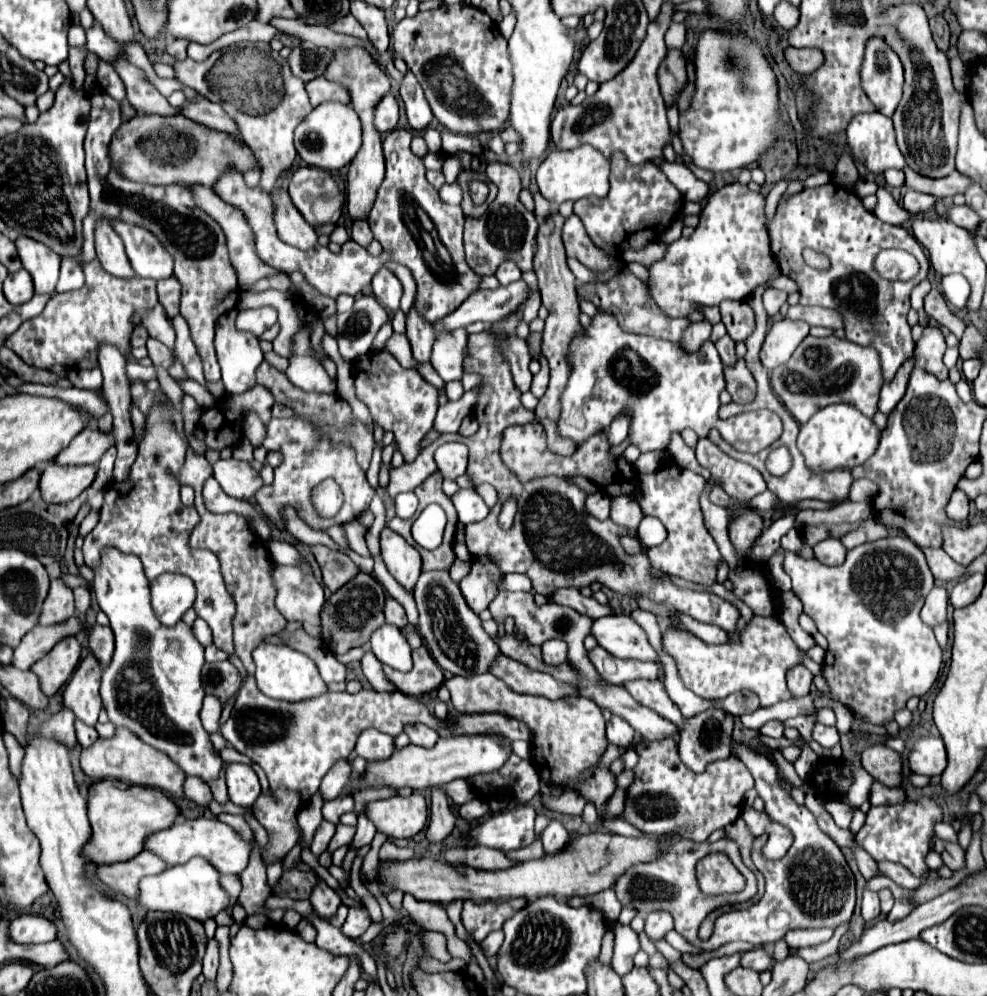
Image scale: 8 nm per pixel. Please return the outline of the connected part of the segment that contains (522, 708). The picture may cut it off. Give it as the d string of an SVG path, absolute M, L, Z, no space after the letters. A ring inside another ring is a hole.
M485 672L477 676L453 676L445 680L451 692L451 702L457 714L479 714L479 712L501 712L523 722L533 734L533 764L539 770L543 782L551 786L573 784L587 802L593 802L599 820L607 820L605 804L617 788L617 776L603 768L601 756L607 748L605 718L601 708L585 696L567 696L559 700L547 700L545 696L517 694L503 680ZM591 770L593 776L583 778L583 772Z

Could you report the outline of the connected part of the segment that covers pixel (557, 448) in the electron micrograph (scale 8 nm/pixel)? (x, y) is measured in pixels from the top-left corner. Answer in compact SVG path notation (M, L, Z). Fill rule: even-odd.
M543 420L543 426L545 426L545 432L547 432L547 442L549 442L549 448L557 454L569 454L577 448L577 444L569 438L563 438L557 430L557 424L553 420Z

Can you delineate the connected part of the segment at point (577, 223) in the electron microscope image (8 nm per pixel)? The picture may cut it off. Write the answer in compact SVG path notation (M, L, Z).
M571 214L569 218L565 218L563 244L565 244L565 250L571 252L581 264L585 264L587 268L597 270L597 272L603 272L619 262L617 256L607 256L607 254L603 254L603 250L599 250L599 248L595 248L595 244L591 244L591 240L583 228L583 222L579 220L577 214Z

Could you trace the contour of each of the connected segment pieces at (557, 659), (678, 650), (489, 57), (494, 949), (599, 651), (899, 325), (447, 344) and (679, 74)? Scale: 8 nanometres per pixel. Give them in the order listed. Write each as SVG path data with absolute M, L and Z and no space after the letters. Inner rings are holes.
M557 638L547 640L547 642L541 646L541 650L543 650L543 660L545 660L547 664L557 666L557 664L561 664L563 660L567 660L567 644L565 644L563 640L557 640Z
M753 616L751 624L747 624L741 632L741 642L729 642L725 646L709 646L697 636L667 628L663 634L663 646L677 662L683 684L707 700L725 698L735 690L751 690L759 694L761 706L773 706L779 700L789 700L791 692L785 684L785 676L791 668L803 662L801 650L793 644L779 618Z
M443 4L415 18L403 18L393 28L393 48L423 86L433 116L445 130L475 136L507 126L513 84L509 48L483 10L469 4ZM463 100L471 100L471 106L459 106Z
M499 930L499 932L491 932L481 944L479 944L479 948L483 950L483 954L485 954L485 958L489 958L489 956L495 956L497 952L499 952L499 946L503 944L503 932Z
M595 646L587 652L591 664L599 672L601 678L605 678L609 684L623 686L625 682L645 678L645 680L659 680L659 664L657 662L629 662L619 660L611 656L601 646Z
M835 182L781 198L767 228L771 252L781 274L799 284L799 304L839 310L845 318L847 338L861 346L873 346L879 352L883 376L885 382L889 382L899 366L913 356L915 342L911 340L911 326L907 324L907 312L911 308L909 294L929 272L929 260L915 236L903 226L881 222L875 214L865 210L853 190L835 186ZM805 246L825 254L831 266L827 270L807 266L801 256ZM885 248L903 248L913 254L921 264L919 274L909 282L891 282L875 274L873 260Z
M465 328L439 332L433 344L431 364L445 382L461 380L463 374L463 348L467 344Z
M675 48L667 50L667 56L657 70L657 80L659 80L665 102L671 106L675 100L675 94L683 88L683 84L687 80L685 58L683 58L681 50L675 50Z

